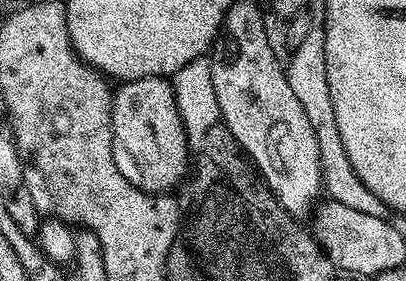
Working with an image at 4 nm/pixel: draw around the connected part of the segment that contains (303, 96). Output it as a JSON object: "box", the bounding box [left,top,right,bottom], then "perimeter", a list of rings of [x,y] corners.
{"box":[287,22,387,217],"perimeter":[[[314,22],[303,44],[293,50],[289,58],[287,75],[293,83],[295,98],[299,98],[303,111],[307,113],[307,118],[311,122],[311,130],[315,130],[315,142],[319,142],[321,181],[328,199],[343,203],[348,209],[359,210],[360,213],[384,217],[387,212],[385,203],[379,198],[375,198],[373,191],[367,186],[363,186],[363,182],[355,174],[355,170],[347,158],[343,138],[339,138],[339,126],[335,126],[335,108],[331,106],[331,88],[327,86],[324,27],[320,23]]]}

